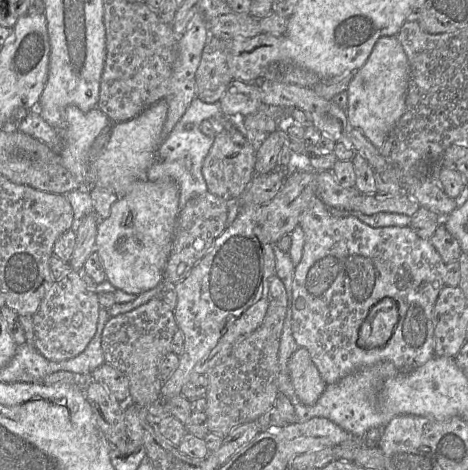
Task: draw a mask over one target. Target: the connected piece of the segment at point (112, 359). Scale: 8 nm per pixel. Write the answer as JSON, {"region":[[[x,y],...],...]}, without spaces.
{"region":[[[162,297],[123,314],[110,317],[102,332],[102,350],[105,362],[125,374],[129,380],[130,402],[148,406],[159,401],[163,381],[158,367],[162,358],[171,350],[174,334],[178,330],[174,311],[167,306]]]}

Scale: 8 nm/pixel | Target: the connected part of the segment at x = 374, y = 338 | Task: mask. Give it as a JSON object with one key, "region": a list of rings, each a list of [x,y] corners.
{"region":[[[389,297],[378,301],[360,326],[358,345],[373,349],[385,345],[391,338],[399,320],[396,302]]]}

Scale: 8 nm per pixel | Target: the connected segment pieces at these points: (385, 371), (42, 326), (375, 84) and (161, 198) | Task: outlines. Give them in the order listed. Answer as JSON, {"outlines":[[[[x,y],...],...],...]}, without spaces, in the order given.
{"outlines":[[[[274,245],[273,249],[275,253],[276,275],[284,284],[288,300],[287,313],[283,323],[278,353],[279,372],[277,385],[279,393],[284,394],[291,401],[295,410],[296,422],[305,422],[314,417],[327,418],[354,437],[363,437],[372,428],[385,427],[396,415],[382,411],[381,389],[387,379],[400,373],[391,362],[376,363],[368,367],[360,368],[361,370],[347,375],[340,384],[327,384],[324,392],[313,405],[306,405],[297,397],[288,370],[289,359],[299,348],[292,334],[292,282],[295,265],[292,263],[288,252],[281,251],[276,245]]],[[[71,271],[63,278],[54,280],[32,316],[34,346],[48,360],[62,361],[77,356],[86,348],[96,332],[100,310],[98,295],[85,286],[81,273]]],[[[397,35],[383,36],[377,40],[368,60],[362,68],[355,72],[355,76],[348,86],[348,120],[351,125],[360,130],[379,151],[405,112],[409,80],[410,64]]],[[[135,181],[111,207],[110,215],[100,220],[95,250],[101,260],[106,279],[118,290],[139,295],[163,281],[164,269],[171,251],[179,212],[179,189],[172,181]]]]}

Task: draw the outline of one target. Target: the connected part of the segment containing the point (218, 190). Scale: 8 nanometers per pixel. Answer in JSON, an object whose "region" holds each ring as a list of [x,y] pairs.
{"region":[[[226,130],[217,133],[202,164],[202,174],[208,191],[225,201],[237,200],[255,174],[255,155],[256,151],[251,143],[238,145],[232,141]]]}

